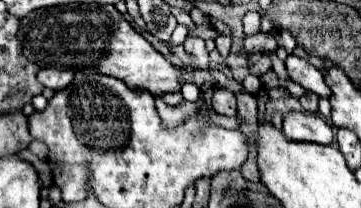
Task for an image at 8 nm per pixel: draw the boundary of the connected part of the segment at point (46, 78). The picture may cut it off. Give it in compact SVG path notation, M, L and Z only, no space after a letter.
M43 68L37 74L37 80L43 86L51 88L51 90L63 90L73 80L73 72L69 72L69 70L57 70L57 68Z

